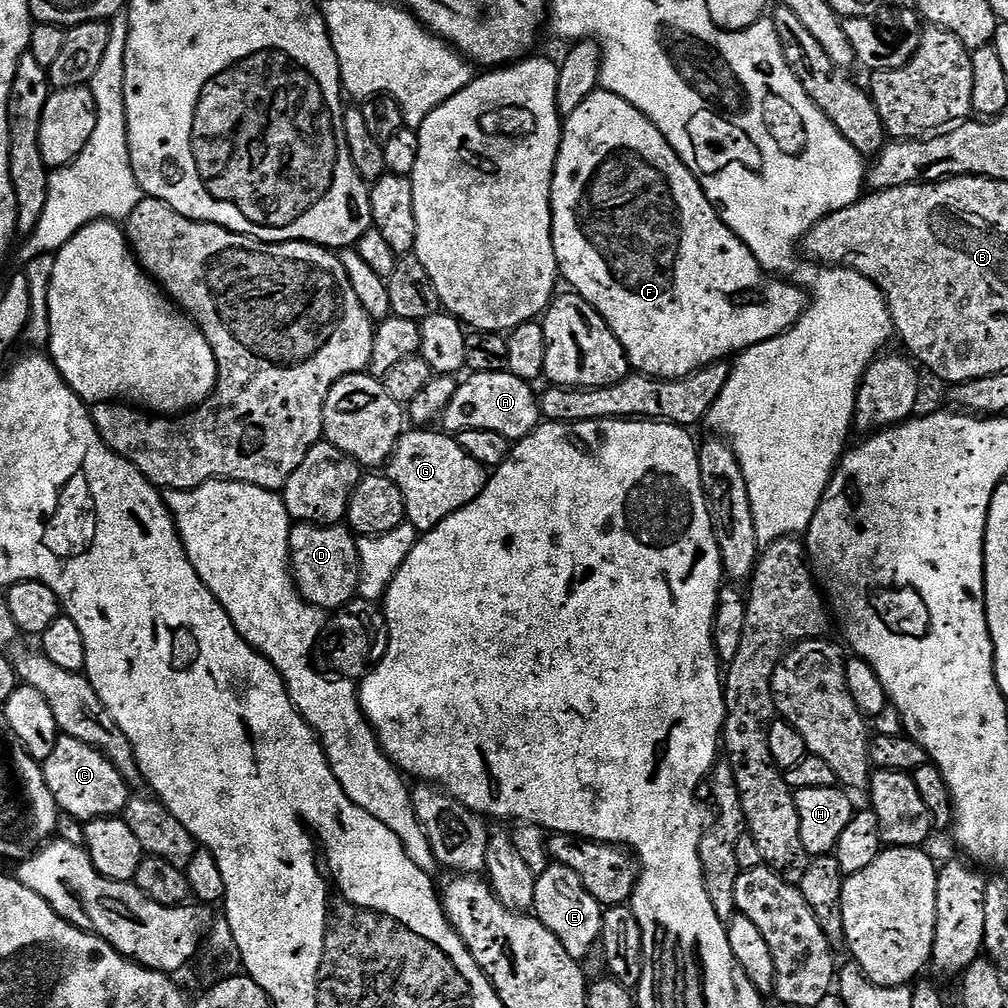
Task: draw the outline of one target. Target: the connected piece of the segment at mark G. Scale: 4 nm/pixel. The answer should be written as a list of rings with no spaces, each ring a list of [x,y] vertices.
[[[440,430],[412,431],[416,432],[405,431],[397,442],[390,461],[390,475],[398,490],[402,490],[407,523],[423,534],[462,510],[462,506],[474,502],[488,483],[489,473],[451,435]]]

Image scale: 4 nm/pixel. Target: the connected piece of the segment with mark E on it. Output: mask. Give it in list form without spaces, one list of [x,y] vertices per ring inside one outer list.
[[[555,862],[549,863],[545,872],[536,878],[532,908],[536,919],[544,923],[546,930],[550,930],[562,946],[566,946],[566,954],[570,954],[570,958],[583,961],[583,956],[595,944],[597,947],[600,929],[604,926],[602,905],[584,889],[582,878],[578,878],[574,870]]]

